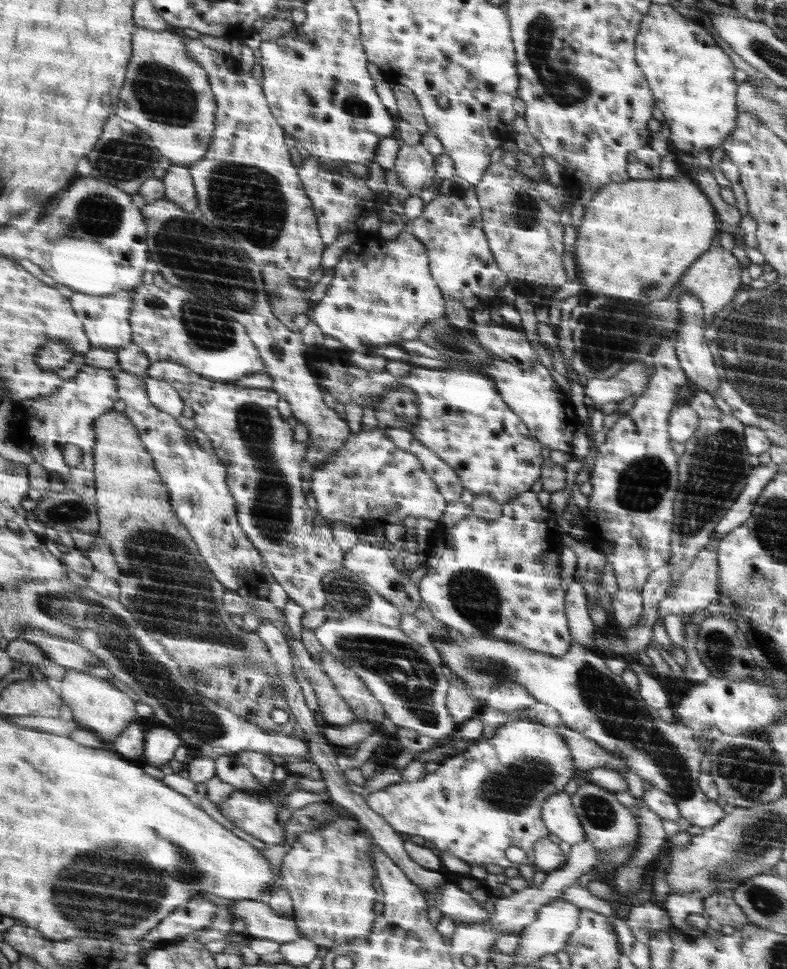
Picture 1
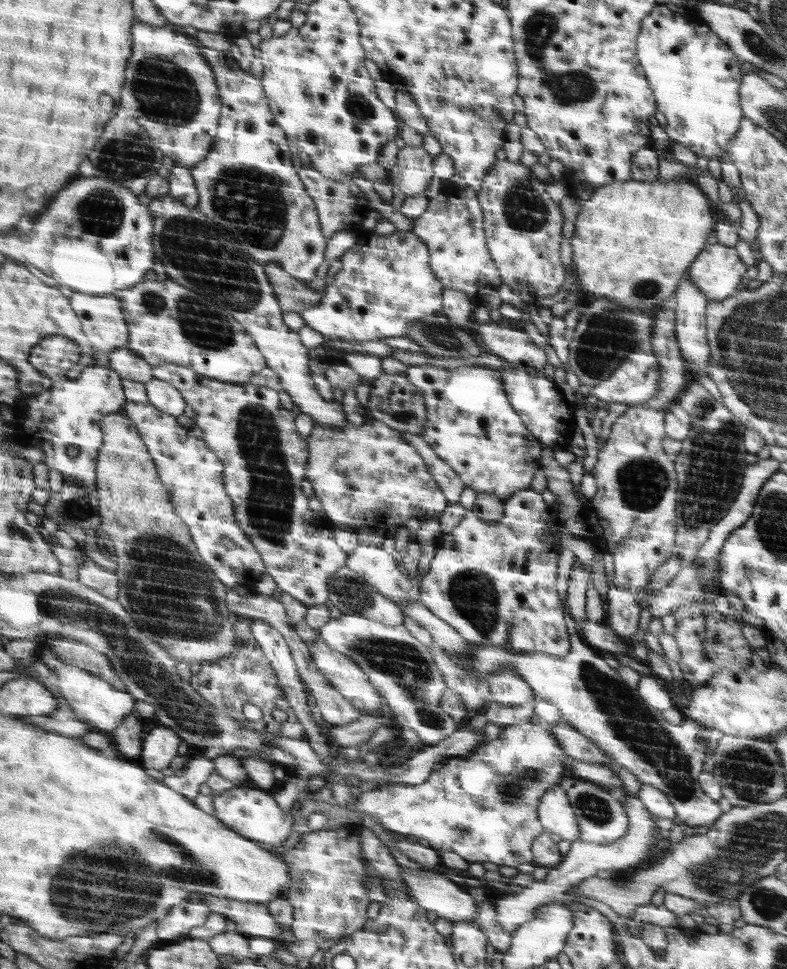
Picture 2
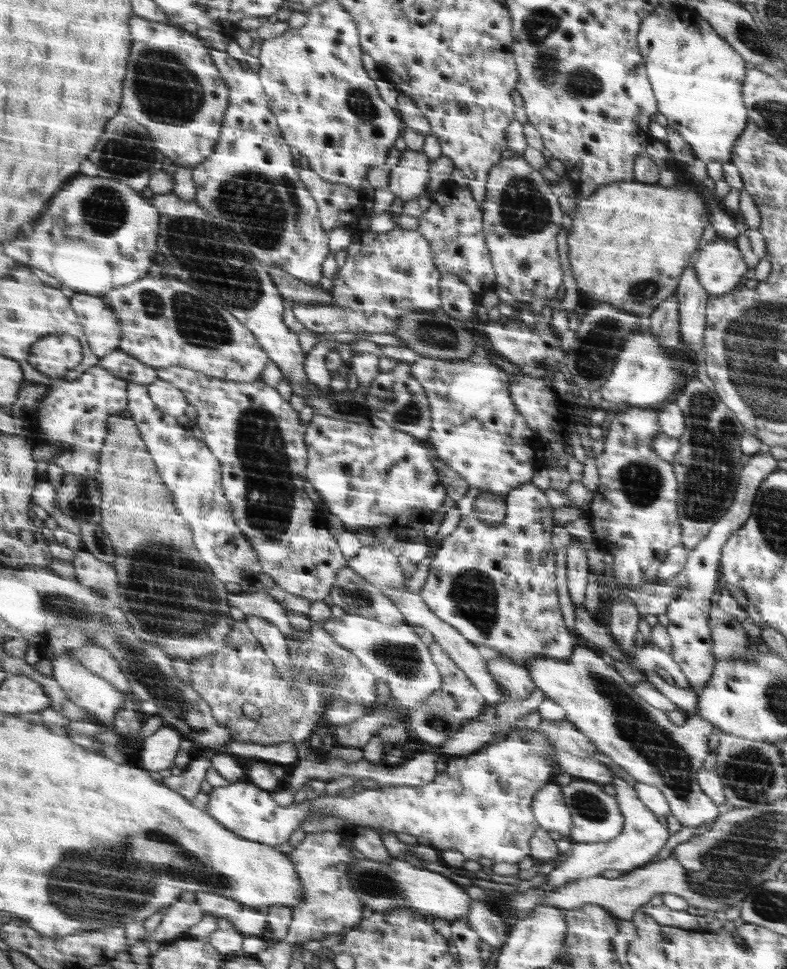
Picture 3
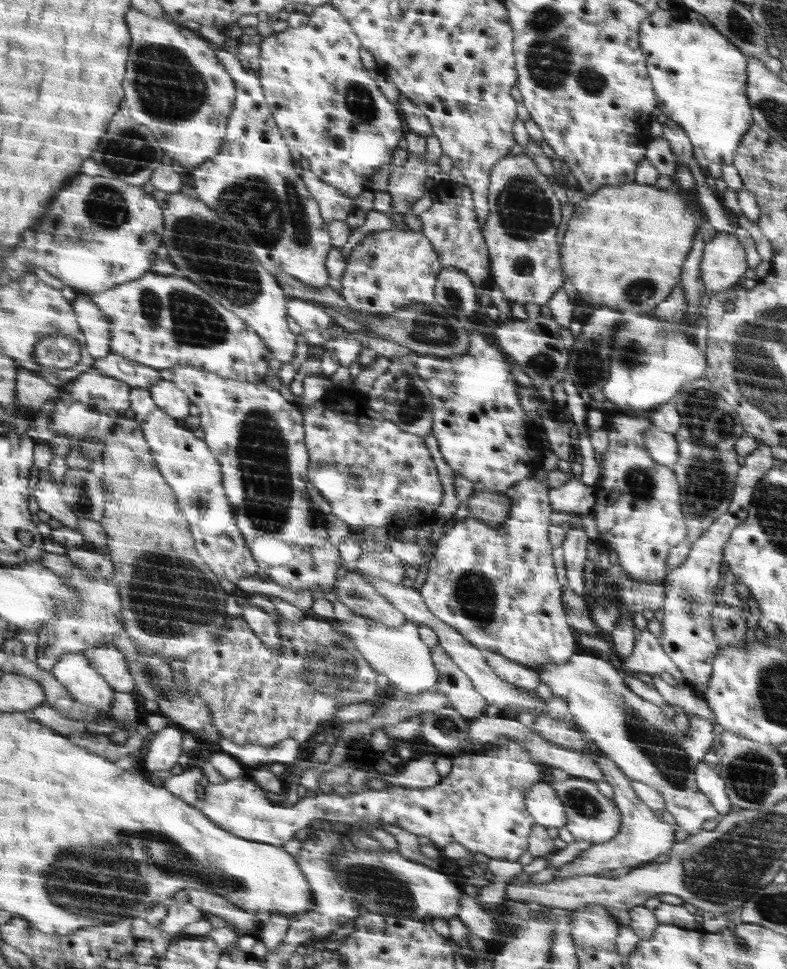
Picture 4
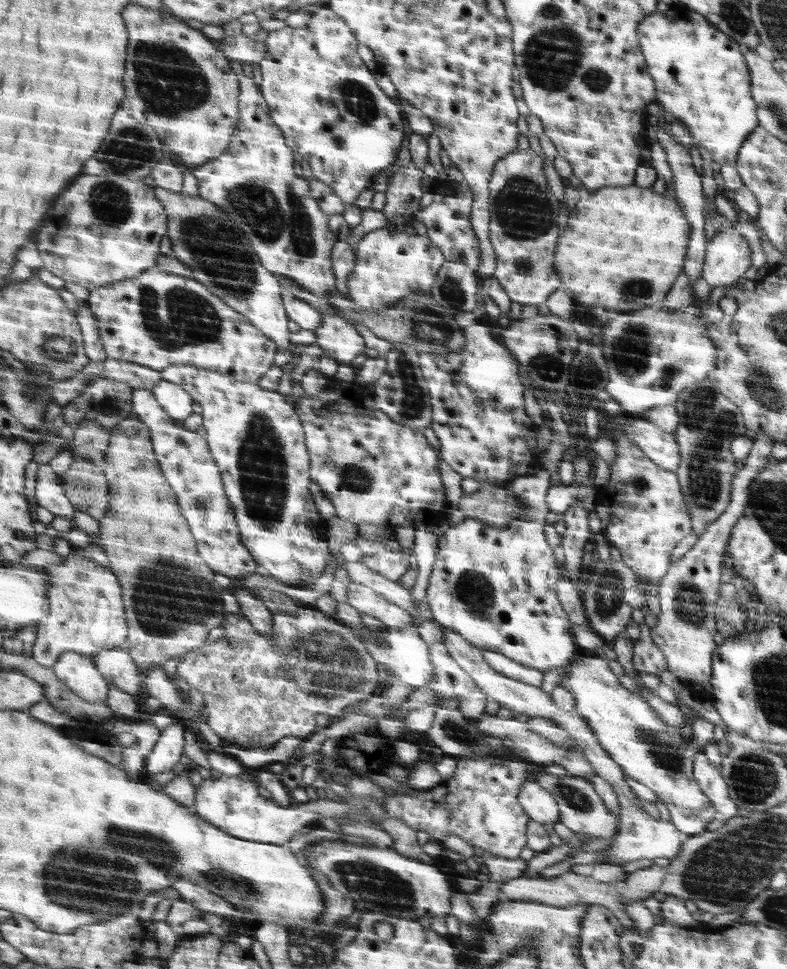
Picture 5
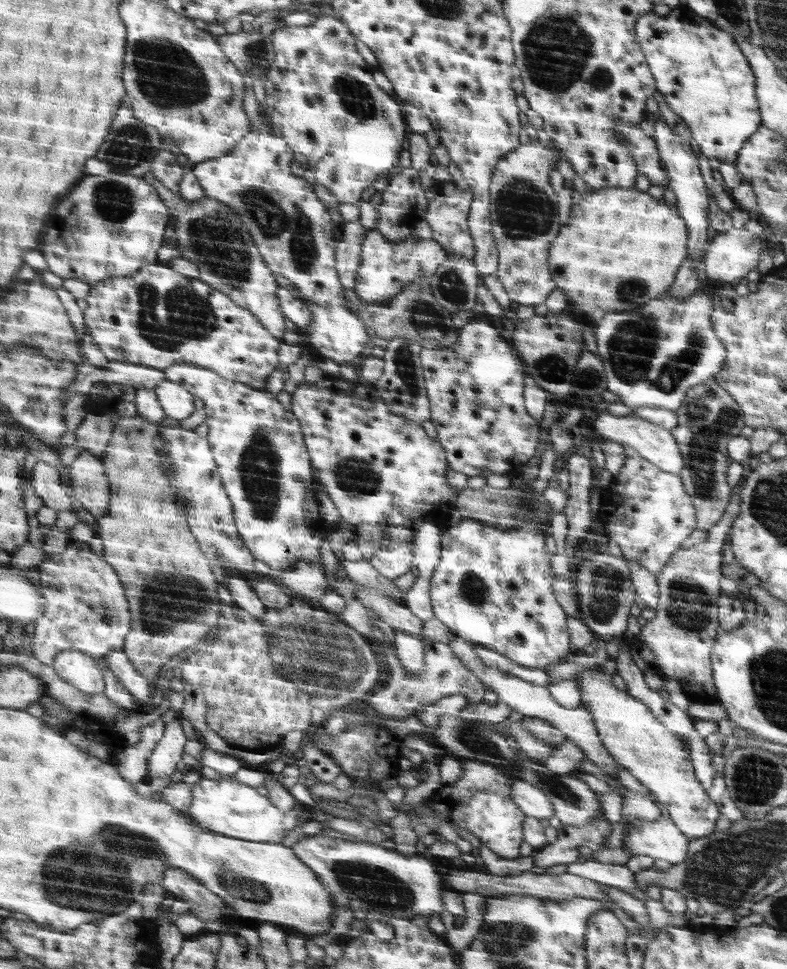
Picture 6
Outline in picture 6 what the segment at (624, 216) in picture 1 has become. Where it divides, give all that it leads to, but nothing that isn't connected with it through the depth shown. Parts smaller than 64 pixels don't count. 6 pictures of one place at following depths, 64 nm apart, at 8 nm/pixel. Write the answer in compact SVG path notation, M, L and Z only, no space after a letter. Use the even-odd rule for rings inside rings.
M636 186L634 188L604 188L598 191L591 190L588 194L585 194L578 204L573 205L569 212L569 217L566 223L562 225L562 236L557 236L554 239L554 252L550 252L550 264L554 264L554 276L558 276L558 289L562 289L570 300L570 303L576 304L580 310L584 312L598 312L600 308L604 312L612 312L612 310L634 310L634 308L640 308L644 304L650 303L650 300L663 296L666 290L669 290L673 286L676 279L676 272L680 270L682 264L685 263L686 258L689 255L689 229L685 220L682 218L681 213L678 212L678 208L668 206L666 202L662 202L662 199L657 199L652 196L648 196L646 192L638 192Z

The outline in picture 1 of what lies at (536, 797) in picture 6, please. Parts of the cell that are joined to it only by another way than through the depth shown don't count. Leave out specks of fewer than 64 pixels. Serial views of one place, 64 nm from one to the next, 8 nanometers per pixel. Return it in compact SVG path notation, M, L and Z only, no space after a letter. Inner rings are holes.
M561 790L551 796L543 807L542 816L549 831L564 842L574 845L586 840L585 829L569 793Z

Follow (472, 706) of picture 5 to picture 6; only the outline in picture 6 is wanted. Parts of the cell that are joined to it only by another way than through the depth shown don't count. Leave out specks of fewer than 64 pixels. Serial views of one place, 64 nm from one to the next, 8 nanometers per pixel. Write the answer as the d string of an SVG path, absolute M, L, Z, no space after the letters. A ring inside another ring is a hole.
M381 621L377 622L376 626L380 627L385 639L390 644L385 654L390 668L390 670L386 670L390 672L390 680L388 680L388 684L384 688L380 688L378 692L374 692L374 696L370 696L370 700L368 700L368 706L372 710L376 710L380 716L396 716L396 718L410 717L415 714L415 710L419 706L426 706L427 704L435 703L441 698L458 693L467 696L467 705L478 704L484 701L482 698L484 698L486 689L484 688L483 682L480 682L478 678L474 677L455 658L448 644L424 639L424 669L422 669L420 675L410 675L410 673L406 673L406 669L400 665L400 661L394 655L392 644L396 630Z

